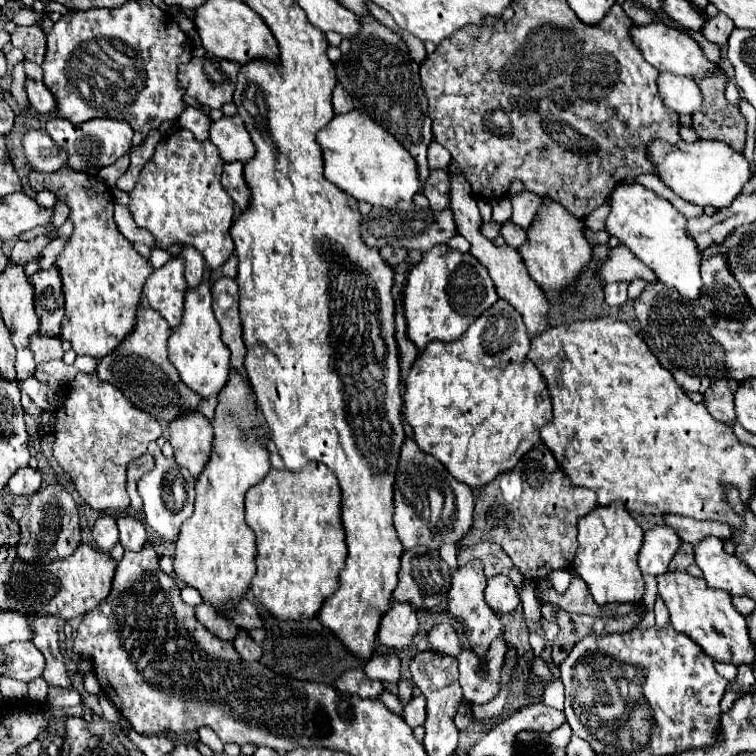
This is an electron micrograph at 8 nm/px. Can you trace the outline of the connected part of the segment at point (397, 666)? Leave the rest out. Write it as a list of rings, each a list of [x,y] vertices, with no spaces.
[[[377,655],[369,659],[365,665],[365,673],[369,679],[377,679],[383,683],[397,683],[401,677],[401,661],[397,655]]]

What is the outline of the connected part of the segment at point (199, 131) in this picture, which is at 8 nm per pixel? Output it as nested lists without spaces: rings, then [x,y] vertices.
[[[187,107],[181,113],[181,117],[179,117],[179,125],[183,129],[189,129],[199,141],[205,141],[209,137],[209,125],[211,125],[211,121],[197,107]]]

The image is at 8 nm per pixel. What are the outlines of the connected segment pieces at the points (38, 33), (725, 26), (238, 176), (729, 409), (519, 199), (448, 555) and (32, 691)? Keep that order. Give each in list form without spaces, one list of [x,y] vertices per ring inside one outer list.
[[[15,27],[15,31],[11,33],[11,43],[13,47],[21,49],[25,59],[33,61],[33,63],[43,63],[45,59],[45,31],[39,27]]]
[[[719,13],[717,17],[705,21],[705,27],[703,27],[701,33],[703,33],[703,37],[705,37],[707,41],[721,45],[721,43],[727,43],[727,39],[729,39],[733,29],[733,21],[727,15]]]
[[[235,161],[235,163],[229,163],[223,167],[221,185],[225,187],[225,191],[229,193],[229,197],[241,211],[245,207],[249,207],[249,187],[243,179],[243,163],[241,161]]]
[[[721,379],[705,391],[705,407],[707,411],[721,423],[735,425],[735,409],[733,409],[733,393],[737,391],[739,383]]]
[[[521,191],[517,195],[509,195],[509,201],[513,205],[513,217],[511,221],[523,229],[527,229],[531,225],[531,221],[535,219],[535,213],[541,205],[541,197],[531,193],[531,191]]]
[[[443,544],[439,549],[441,559],[447,563],[450,568],[457,568],[457,547],[453,544]]]
[[[43,677],[41,679],[33,679],[29,683],[29,699],[37,701],[37,703],[43,703],[45,697],[47,697],[47,689],[49,689],[49,685],[43,681]]]

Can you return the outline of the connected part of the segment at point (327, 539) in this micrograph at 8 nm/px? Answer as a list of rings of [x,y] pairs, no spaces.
[[[309,463],[305,465],[301,471],[297,473],[291,473],[291,471],[277,471],[277,469],[271,469],[269,475],[259,481],[257,485],[253,485],[249,491],[247,491],[247,497],[245,497],[245,519],[249,523],[249,527],[255,531],[257,535],[257,573],[251,581],[251,591],[255,595],[255,599],[259,599],[259,603],[279,621],[305,621],[305,619],[311,619],[319,613],[323,601],[333,593],[337,591],[337,575],[341,573],[341,567],[345,567],[345,533],[343,533],[343,527],[341,527],[341,517],[339,517],[339,509],[341,509],[341,491],[339,491],[339,485],[337,485],[337,479],[335,475],[321,463]]]

